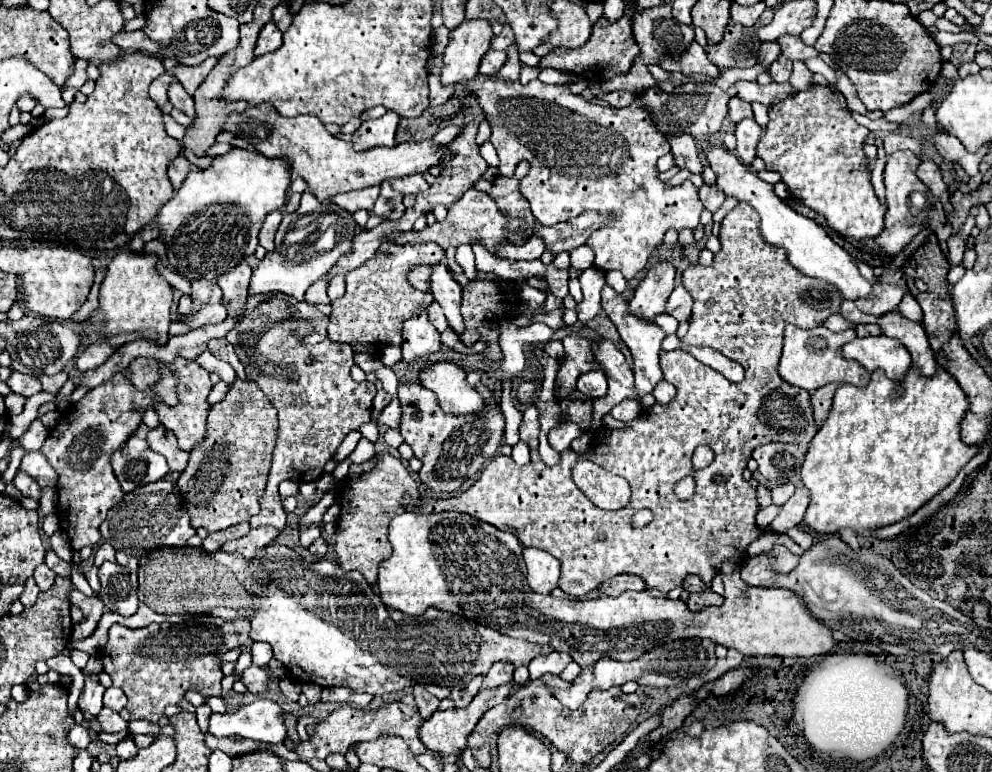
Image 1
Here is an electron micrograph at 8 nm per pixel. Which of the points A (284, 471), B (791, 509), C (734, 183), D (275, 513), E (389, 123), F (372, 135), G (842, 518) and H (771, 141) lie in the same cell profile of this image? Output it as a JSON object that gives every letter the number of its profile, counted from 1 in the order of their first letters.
{"A":1,"B":2,"C":3,"D":1,"E":4,"F":4,"G":5,"H":6}

